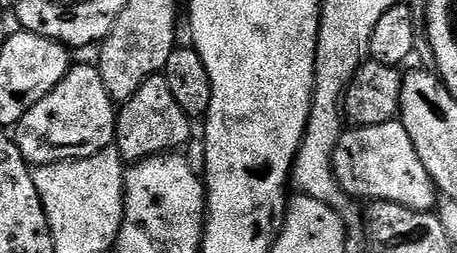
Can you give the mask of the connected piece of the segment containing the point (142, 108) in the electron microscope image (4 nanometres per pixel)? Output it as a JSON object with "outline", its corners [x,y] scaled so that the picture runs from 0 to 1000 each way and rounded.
{"outline":[[[359,300],[324,304],[293,379],[260,419],[249,573],[274,640],[295,644],[344,605],[392,593],[392,573],[418,549],[420,494],[398,423],[381,407],[381,375],[372,375],[372,344]]]}

